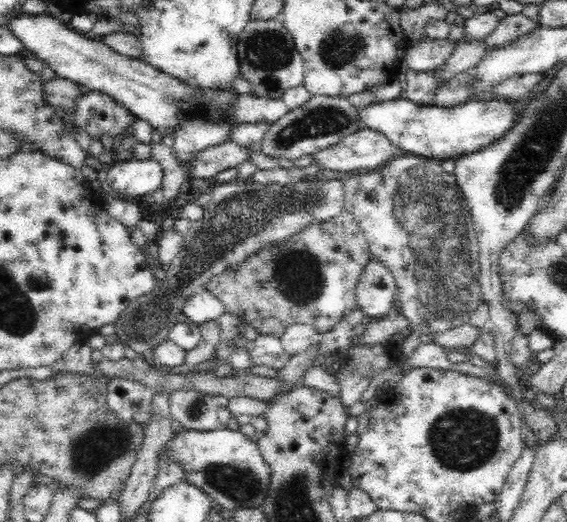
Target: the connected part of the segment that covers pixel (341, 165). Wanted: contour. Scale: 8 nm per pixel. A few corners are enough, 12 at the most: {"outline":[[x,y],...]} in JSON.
{"outline":[[360,129],[312,157],[327,170],[379,170],[398,154]]}

